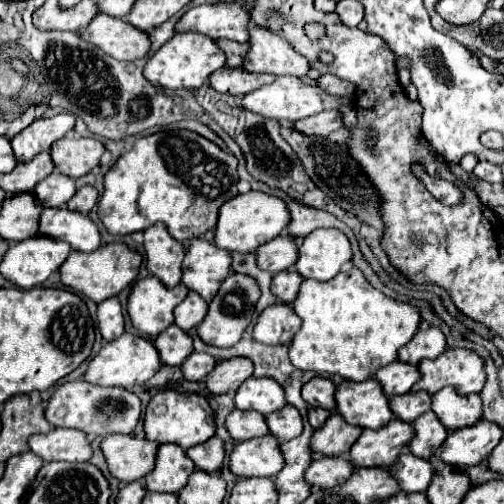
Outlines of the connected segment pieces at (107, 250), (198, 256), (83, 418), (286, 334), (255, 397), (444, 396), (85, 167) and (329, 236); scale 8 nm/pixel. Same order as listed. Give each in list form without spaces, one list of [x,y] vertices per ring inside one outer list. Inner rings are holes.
[[[110,243],[110,245],[98,247],[92,253],[72,251],[68,255],[66,263],[62,263],[62,267],[60,267],[60,281],[66,287],[70,287],[72,291],[86,295],[94,303],[100,303],[108,297],[118,295],[124,287],[128,287],[136,279],[140,263],[142,263],[142,255],[138,251],[126,247],[124,243]]]
[[[192,239],[182,263],[182,283],[210,303],[222,281],[228,277],[230,263],[230,251],[218,249],[204,239]]]
[[[72,381],[60,385],[54,391],[44,415],[52,427],[80,429],[90,437],[106,437],[110,433],[130,435],[140,419],[140,399],[132,391],[126,391],[122,387],[98,387],[86,381]]]
[[[274,303],[260,313],[254,325],[254,339],[266,345],[290,345],[300,325],[302,319],[298,319],[290,305]]]
[[[246,379],[236,391],[236,409],[240,411],[258,411],[262,415],[274,413],[286,405],[284,389],[274,379]]]
[[[444,387],[432,395],[432,411],[446,431],[456,431],[480,421],[482,399],[478,393],[458,395],[452,387]]]
[[[62,137],[52,145],[50,157],[62,175],[78,179],[80,175],[86,175],[100,163],[100,157],[104,151],[106,149],[98,139]]]
[[[318,229],[306,235],[298,247],[296,271],[304,279],[330,281],[350,259],[352,247],[342,231]]]

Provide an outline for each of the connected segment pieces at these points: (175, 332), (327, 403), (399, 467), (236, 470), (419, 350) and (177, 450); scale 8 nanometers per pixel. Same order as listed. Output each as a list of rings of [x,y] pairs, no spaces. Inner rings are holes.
[[[170,325],[168,329],[164,329],[154,339],[154,347],[160,353],[162,363],[170,365],[170,367],[182,365],[182,361],[194,351],[190,335],[186,331],[182,331],[180,327],[176,327],[176,325]]]
[[[314,377],[302,387],[302,397],[310,407],[322,407],[332,411],[336,401],[334,401],[334,383],[324,377]]]
[[[402,453],[398,457],[398,463],[394,463],[394,467],[390,467],[390,473],[398,481],[400,491],[424,493],[434,475],[434,467],[426,459],[418,459],[410,453]]]
[[[264,435],[238,443],[230,453],[228,465],[236,477],[274,477],[284,467],[284,459],[278,441],[272,435]]]
[[[430,327],[430,329],[420,329],[410,339],[410,343],[406,343],[398,351],[398,359],[402,359],[404,363],[418,365],[422,359],[436,359],[442,351],[446,351],[444,333],[436,327]]]
[[[160,445],[156,455],[154,469],[144,477],[146,491],[156,493],[178,493],[186,483],[190,473],[194,471],[194,463],[186,457],[182,447],[176,445]]]

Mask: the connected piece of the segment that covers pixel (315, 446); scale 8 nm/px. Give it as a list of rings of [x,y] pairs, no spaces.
[[[332,413],[326,423],[314,431],[310,439],[310,449],[326,457],[346,457],[360,433],[360,427],[352,427],[338,413]]]

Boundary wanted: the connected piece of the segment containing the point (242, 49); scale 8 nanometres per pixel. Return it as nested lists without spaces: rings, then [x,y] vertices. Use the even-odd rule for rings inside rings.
[[[222,39],[218,43],[218,47],[222,47],[222,51],[226,53],[226,65],[228,67],[242,67],[244,55],[248,51],[248,43],[236,43],[236,41]]]

